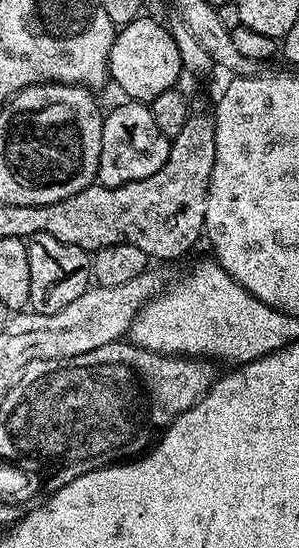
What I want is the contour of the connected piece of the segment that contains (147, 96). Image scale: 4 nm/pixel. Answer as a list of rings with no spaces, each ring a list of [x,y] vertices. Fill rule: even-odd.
[[[139,17],[133,19],[127,27],[121,28],[114,36],[112,53],[110,54],[110,79],[120,90],[125,98],[130,101],[149,104],[160,93],[171,90],[178,78],[184,75],[180,59],[180,50],[177,49],[176,41],[170,35],[168,27],[154,17]]]

